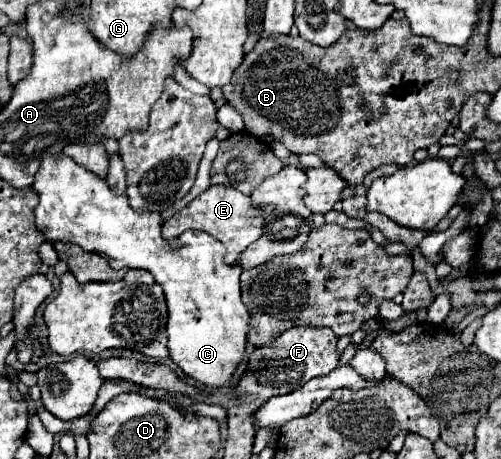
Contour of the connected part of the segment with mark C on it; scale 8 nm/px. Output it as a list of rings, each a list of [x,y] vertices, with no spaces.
[[[66,154],[58,156],[42,156],[40,170],[34,178],[32,188],[38,192],[40,202],[34,210],[38,228],[46,234],[50,242],[70,242],[78,244],[86,252],[96,252],[104,256],[112,268],[142,268],[154,274],[156,282],[164,288],[168,302],[168,350],[170,358],[178,364],[178,368],[190,376],[192,380],[208,386],[222,388],[232,382],[232,376],[238,364],[244,358],[246,350],[246,334],[250,330],[250,314],[240,298],[240,266],[230,266],[224,262],[226,246],[212,238],[206,232],[188,230],[180,236],[182,246],[172,250],[168,240],[162,238],[160,226],[162,220],[156,212],[136,212],[130,208],[126,196],[116,196],[108,188],[106,180],[94,176],[90,170],[78,166]]]

